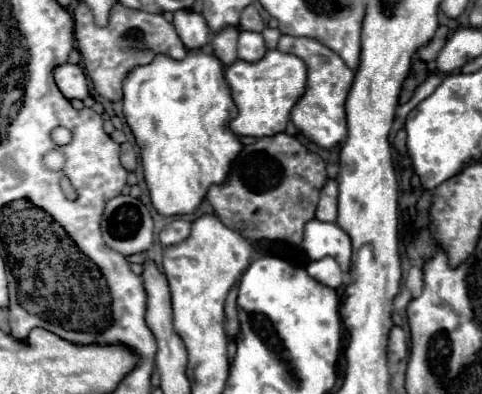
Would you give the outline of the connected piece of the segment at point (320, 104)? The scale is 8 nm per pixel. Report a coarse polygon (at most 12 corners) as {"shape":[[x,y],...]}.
{"shape":[[281,35],[279,51],[307,65],[293,125],[333,149],[347,137],[355,73],[325,45]]}

